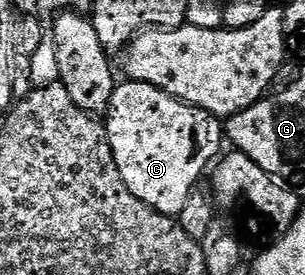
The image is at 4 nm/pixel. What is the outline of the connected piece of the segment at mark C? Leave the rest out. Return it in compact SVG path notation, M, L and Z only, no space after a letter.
M133 80L123 83L115 85L105 119L116 168L120 168L120 176L132 196L144 200L156 212L177 216L195 193L194 185L201 180L206 165L208 170L223 153L223 119L173 98L152 84Z

